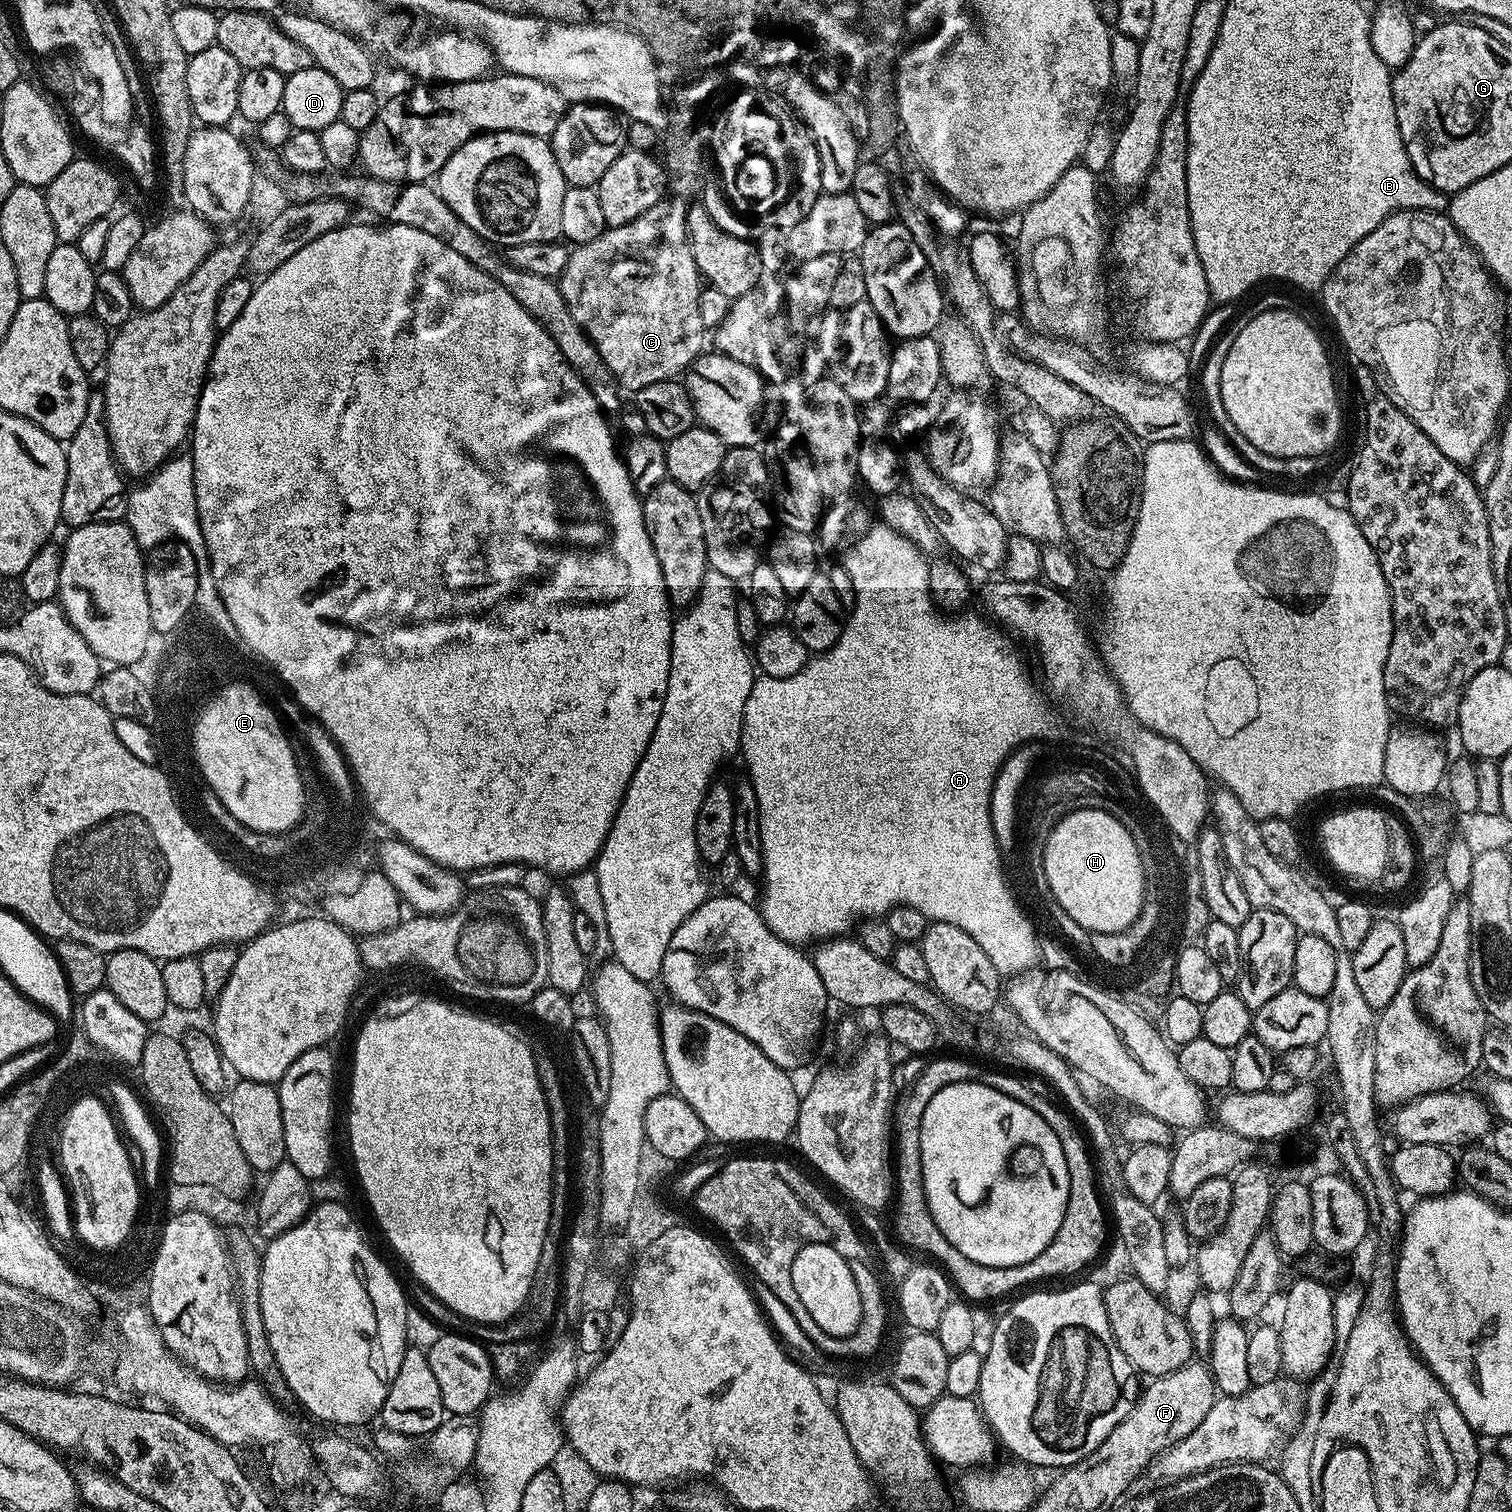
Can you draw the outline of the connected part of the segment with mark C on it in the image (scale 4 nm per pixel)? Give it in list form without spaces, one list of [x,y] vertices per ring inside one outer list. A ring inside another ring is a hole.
[[[665,198],[660,200],[654,206],[650,206],[650,210],[646,210],[646,214],[638,214],[638,218],[634,218],[634,222],[626,222],[617,228],[607,227],[602,234],[598,234],[598,238],[594,238],[594,242],[586,242],[573,247],[568,253],[566,270],[562,270],[562,274],[558,278],[560,293],[562,298],[566,298],[566,306],[570,306],[570,314],[574,314],[574,322],[578,322],[578,326],[582,326],[582,330],[588,335],[590,342],[594,342],[598,354],[602,354],[602,362],[606,362],[610,374],[614,374],[616,383],[620,385],[621,389],[628,391],[629,388],[629,393],[632,394],[635,394],[642,386],[652,385],[653,382],[677,379],[681,374],[687,372],[688,367],[706,348],[706,329],[702,326],[702,317],[698,310],[702,277],[694,262],[694,254],[690,250],[688,231],[686,230],[687,213],[688,204],[683,199]]]

